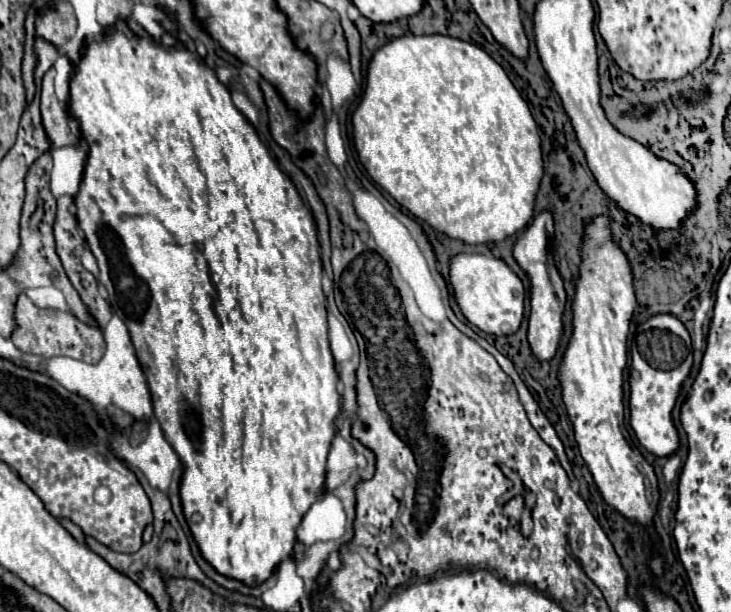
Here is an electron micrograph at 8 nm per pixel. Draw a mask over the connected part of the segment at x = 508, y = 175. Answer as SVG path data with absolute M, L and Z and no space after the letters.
M431 34L431 36L401 36L393 42L385 44L375 52L369 72L367 72L367 88L353 114L353 138L359 160L363 162L369 176L389 192L403 208L407 208L413 216L429 222L435 230L447 234L449 238L463 240L467 244L487 244L487 242L503 242L507 236L523 230L533 218L535 196L543 178L543 154L541 154L541 138L537 124L531 116L527 102L521 98L519 90L513 86L505 70L479 46L471 42L463 42L459 38Z

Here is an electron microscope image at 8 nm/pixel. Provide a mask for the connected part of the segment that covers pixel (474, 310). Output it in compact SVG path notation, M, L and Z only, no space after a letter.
M459 254L451 260L451 284L461 312L479 330L495 336L511 336L521 326L525 314L525 286L503 260L485 254Z

